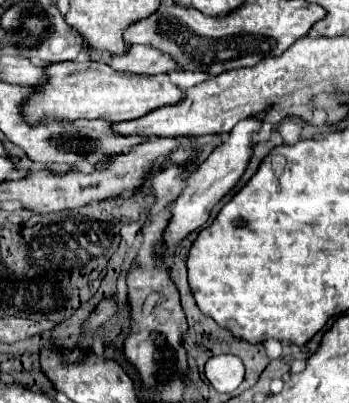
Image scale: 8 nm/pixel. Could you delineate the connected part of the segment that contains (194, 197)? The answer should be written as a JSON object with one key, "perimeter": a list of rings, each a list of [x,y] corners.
{"perimeter":[[[247,117],[243,119],[231,133],[229,133],[229,139],[225,143],[221,143],[219,147],[215,147],[211,151],[211,155],[195,169],[195,173],[189,177],[189,183],[187,187],[183,189],[183,193],[177,197],[175,205],[173,205],[173,217],[171,217],[171,225],[167,227],[165,231],[165,241],[167,241],[167,247],[169,251],[179,243],[183,241],[191,231],[199,229],[207,219],[209,219],[209,213],[211,213],[211,207],[243,177],[249,161],[251,161],[251,155],[253,155],[253,149],[255,149],[255,143],[253,143],[253,137],[259,133],[261,129],[261,119],[257,117]]]}

